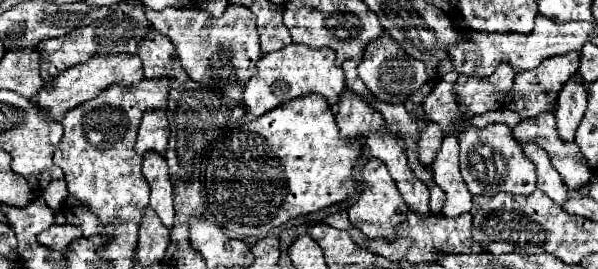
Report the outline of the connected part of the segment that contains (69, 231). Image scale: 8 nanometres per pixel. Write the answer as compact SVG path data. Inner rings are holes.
M51 225L51 229L39 233L39 245L63 251L75 237L81 237L81 233L73 225Z

